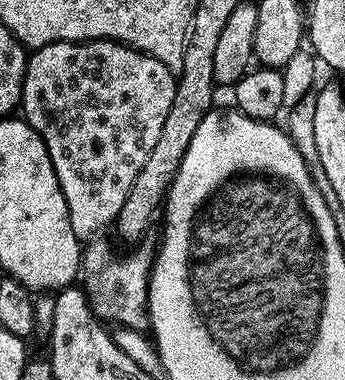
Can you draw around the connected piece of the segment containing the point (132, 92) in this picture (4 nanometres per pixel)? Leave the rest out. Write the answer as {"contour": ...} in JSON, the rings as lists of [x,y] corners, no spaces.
{"contour":[[[62,40],[34,49],[28,55],[25,82],[23,83],[21,116],[27,123],[35,127],[37,134],[43,139],[49,150],[53,170],[57,174],[57,182],[61,186],[61,194],[65,194],[73,234],[80,242],[90,242],[103,234],[106,228],[108,231],[114,225],[121,206],[125,206],[125,198],[129,198],[129,186],[133,186],[133,181],[136,180],[141,166],[145,166],[145,161],[148,160],[149,153],[153,151],[153,146],[157,146],[157,138],[161,135],[165,117],[169,114],[169,106],[173,106],[176,79],[176,73],[169,71],[157,58],[130,48],[127,44],[119,44],[116,40],[84,40],[82,42]]]}

